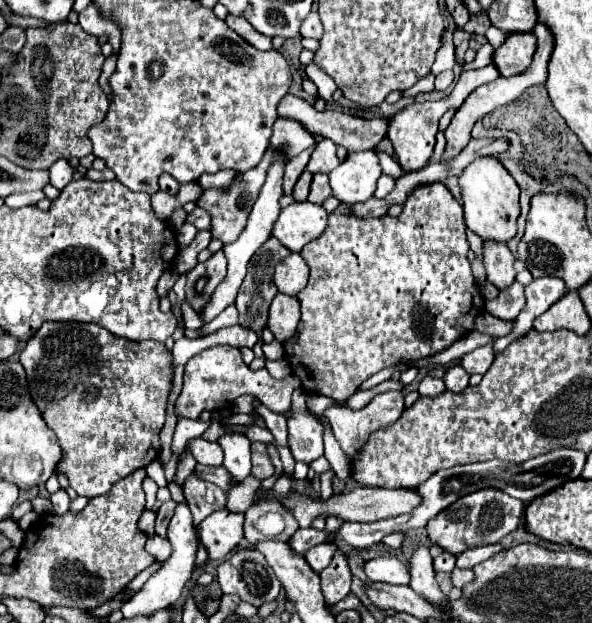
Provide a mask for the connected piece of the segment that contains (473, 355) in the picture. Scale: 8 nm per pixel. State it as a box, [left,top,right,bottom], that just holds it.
[460,344,494,374]

